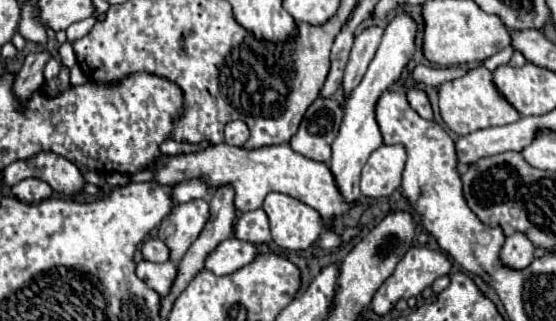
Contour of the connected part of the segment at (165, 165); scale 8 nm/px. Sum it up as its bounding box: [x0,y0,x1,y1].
[151,142,357,218]

